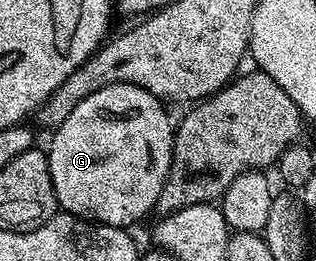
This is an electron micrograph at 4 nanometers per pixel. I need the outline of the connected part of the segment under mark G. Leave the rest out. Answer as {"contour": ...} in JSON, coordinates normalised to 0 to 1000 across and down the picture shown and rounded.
{"contour":[[[345,322],[329,345],[304,345],[304,360],[278,360],[161,517],[171,525],[158,536],[152,594],[187,801],[256,843],[392,877],[484,816],[544,621],[557,502],[544,460],[538,475],[535,437],[513,414],[522,414],[516,387],[497,368],[415,322]]]}

